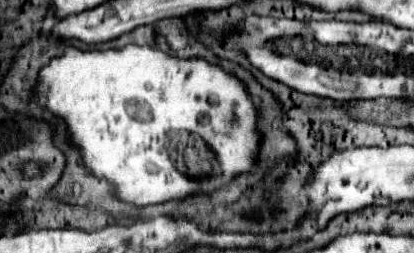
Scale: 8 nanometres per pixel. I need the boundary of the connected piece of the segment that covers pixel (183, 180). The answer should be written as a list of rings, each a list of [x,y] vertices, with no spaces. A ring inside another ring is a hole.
[[[126,46],[124,50],[106,52],[80,52],[68,48],[62,58],[54,58],[42,68],[40,102],[65,120],[71,143],[80,146],[82,158],[94,176],[112,182],[116,194],[136,206],[150,206],[222,188],[232,176],[248,172],[258,152],[258,134],[254,130],[256,110],[242,82],[204,60],[170,58],[148,46]],[[192,136],[200,136],[204,144],[214,148],[214,156],[218,156],[218,174],[188,170],[186,150],[192,144]]]

